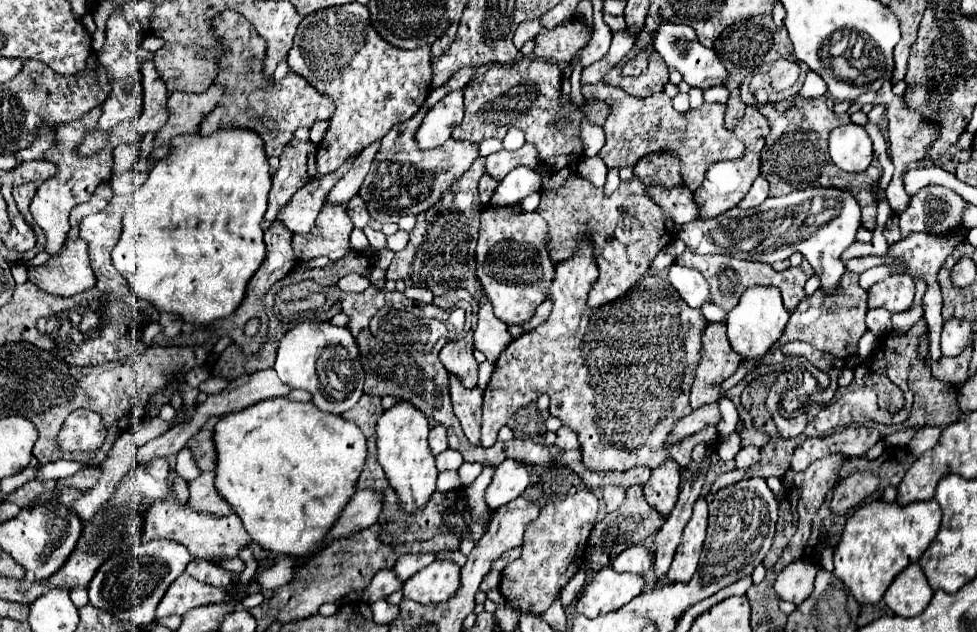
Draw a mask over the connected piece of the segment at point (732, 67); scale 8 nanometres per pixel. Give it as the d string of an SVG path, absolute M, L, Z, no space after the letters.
M754 17L746 19L740 23L734 23L722 31L722 35L714 41L714 51L718 53L720 61L724 63L728 77L724 81L724 87L730 91L730 99L726 103L726 127L734 129L740 119L744 117L746 105L740 99L740 85L748 73L752 73L758 65L766 61L776 61L776 59L794 59L792 53L792 41L788 37L788 31L784 27L776 27L770 17Z

